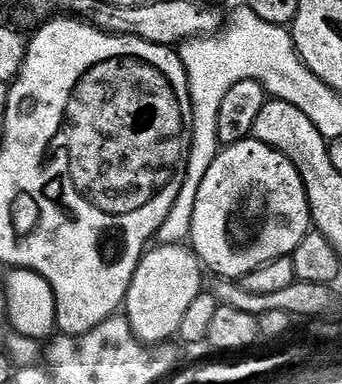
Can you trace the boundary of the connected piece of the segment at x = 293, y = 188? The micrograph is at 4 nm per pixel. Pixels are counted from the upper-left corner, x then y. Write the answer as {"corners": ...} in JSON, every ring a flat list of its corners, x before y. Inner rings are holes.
{"corners":[[236,142,225,147,216,157,209,173,198,190,198,198,191,201,194,206,190,247,200,258,200,263,216,276,228,282,240,282,240,279,251,278,261,270,287,261,298,250,302,238,306,238,313,227,307,192,298,170,282,153,261,147,260,156,252,161,247,160,248,152,244,144]]}

